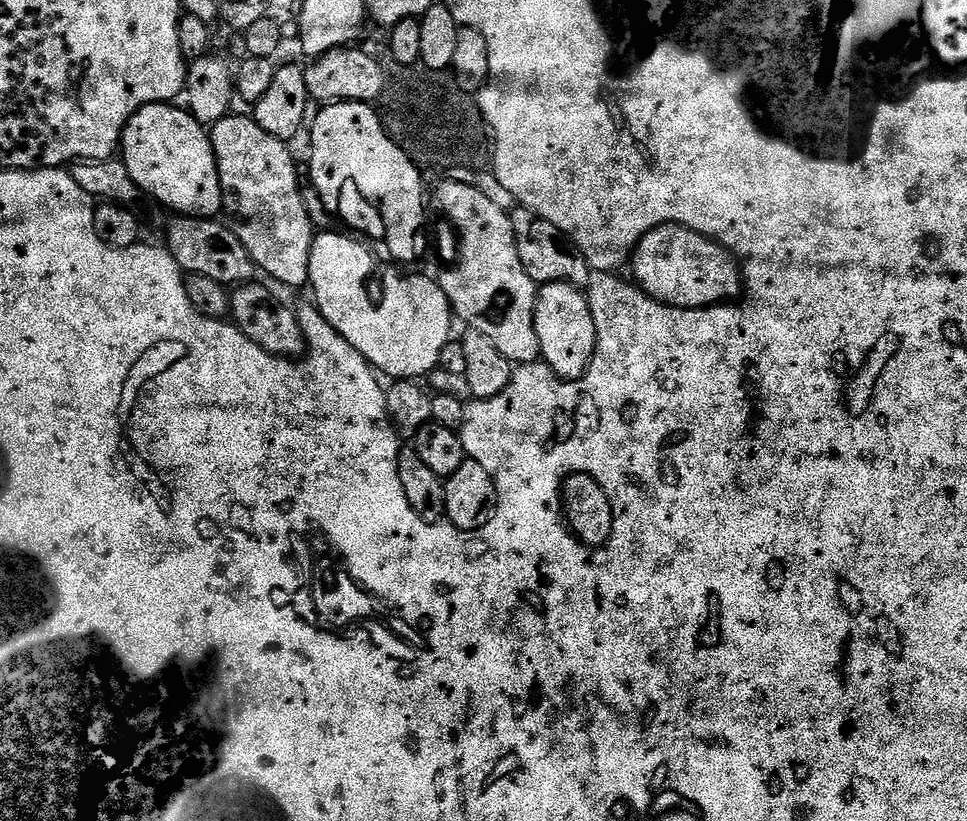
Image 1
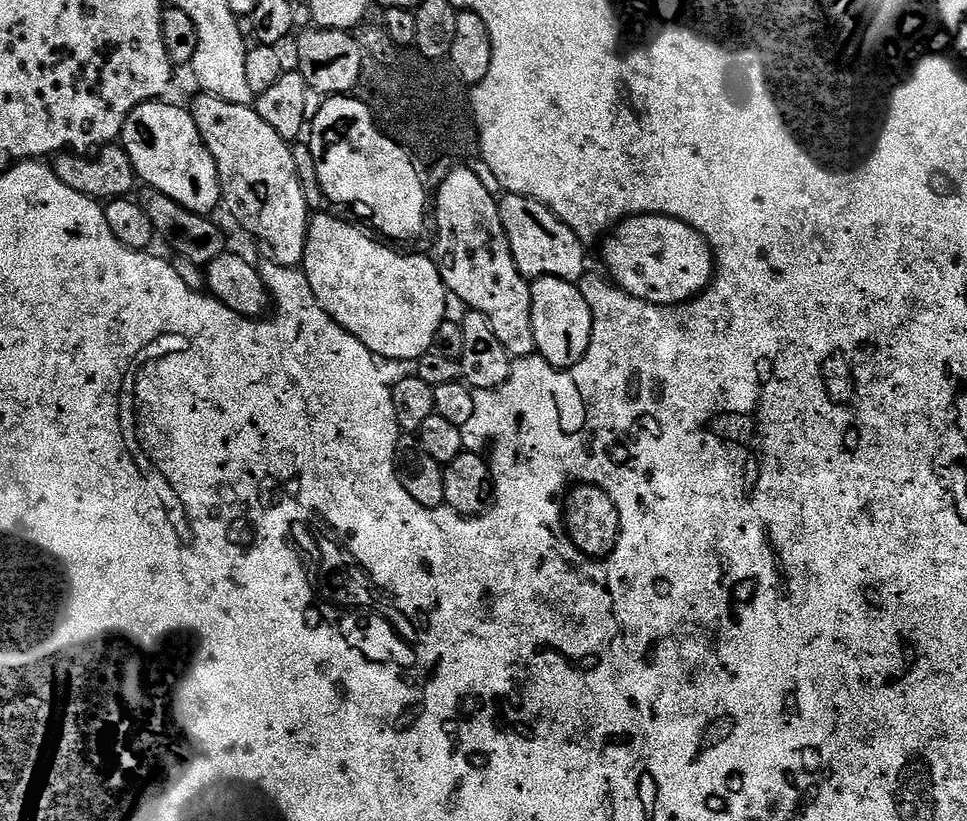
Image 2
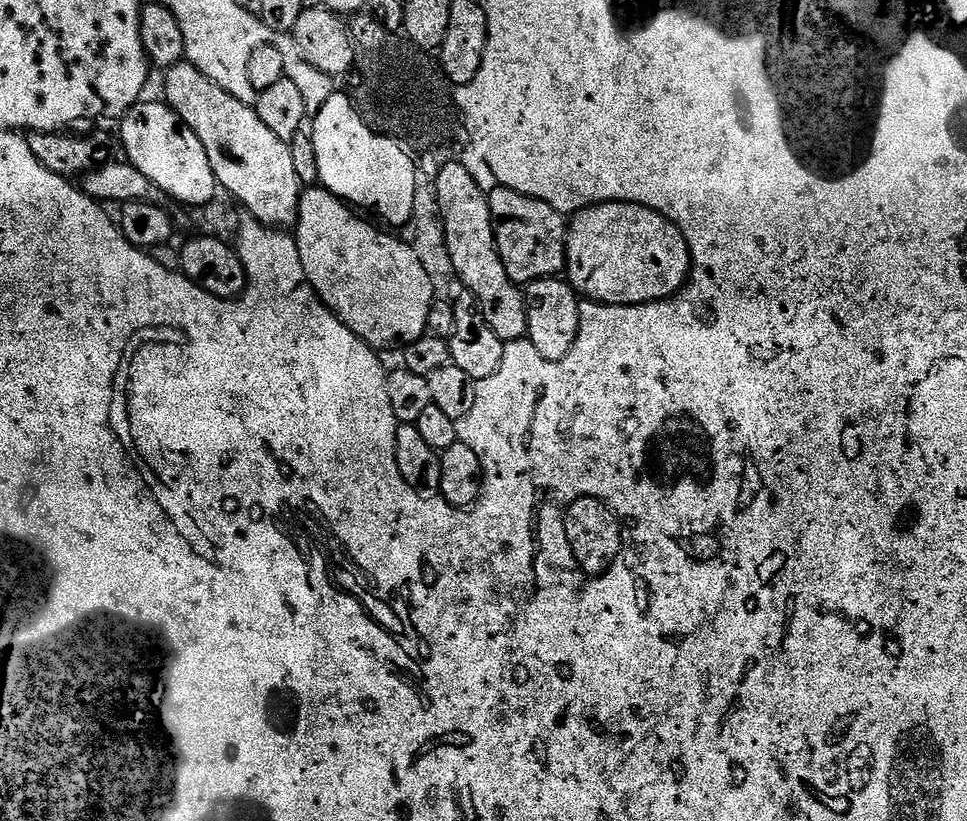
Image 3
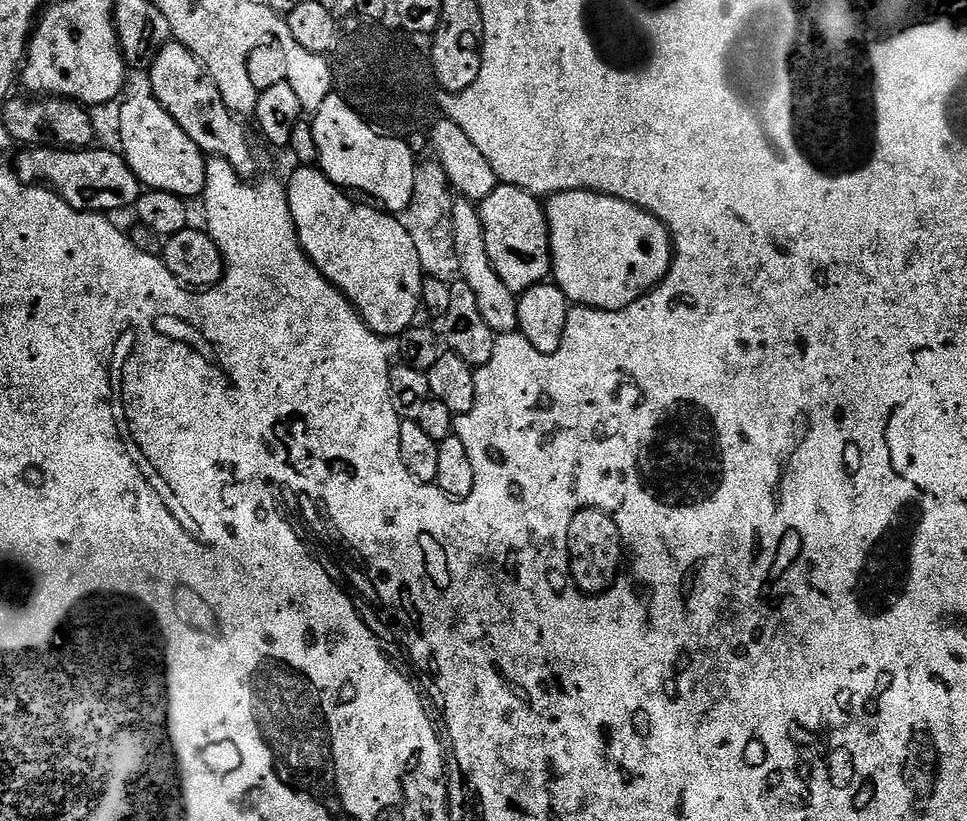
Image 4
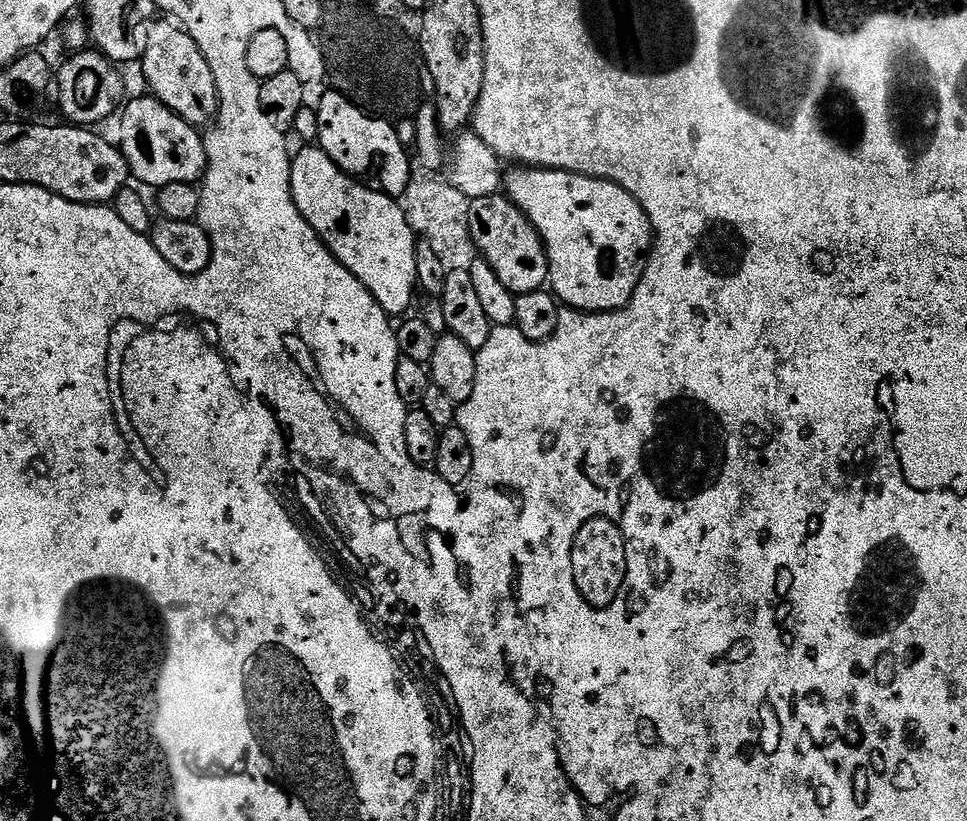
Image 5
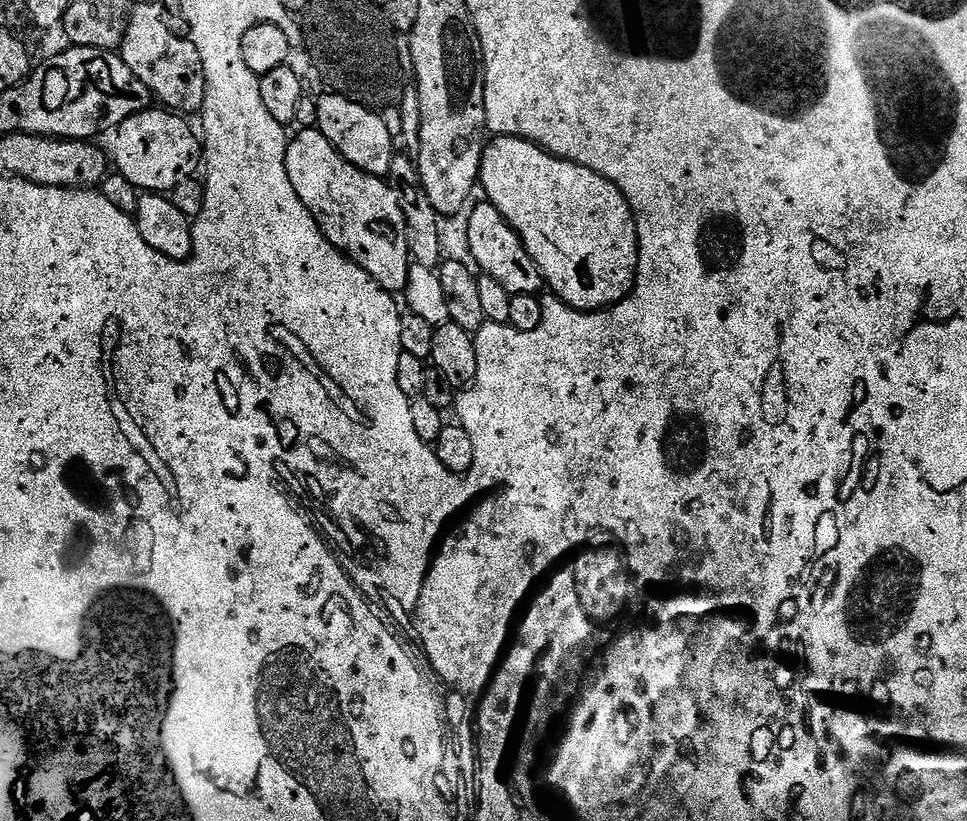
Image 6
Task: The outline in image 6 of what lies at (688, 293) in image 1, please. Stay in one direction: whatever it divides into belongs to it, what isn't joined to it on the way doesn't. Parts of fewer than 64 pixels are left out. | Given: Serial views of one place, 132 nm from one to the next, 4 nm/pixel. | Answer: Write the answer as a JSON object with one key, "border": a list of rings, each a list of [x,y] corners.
{"border":[[[493,135],[484,146],[484,156],[480,160],[478,184],[482,192],[484,188],[485,194],[488,195],[485,196],[487,203],[495,206],[498,214],[502,214],[502,218],[506,218],[510,227],[520,235],[520,241],[526,246],[530,258],[534,258],[538,270],[544,275],[545,285],[559,300],[563,300],[564,303],[569,304],[571,308],[576,308],[579,312],[599,312],[605,308],[611,308],[613,304],[620,303],[632,293],[632,288],[636,285],[636,268],[640,265],[640,243],[636,233],[636,217],[632,215],[632,207],[628,205],[628,199],[621,194],[618,186],[614,186],[606,178],[602,178],[602,174],[581,164],[575,164],[572,160],[563,160],[561,156],[553,156],[539,144],[523,140],[520,136]]]}

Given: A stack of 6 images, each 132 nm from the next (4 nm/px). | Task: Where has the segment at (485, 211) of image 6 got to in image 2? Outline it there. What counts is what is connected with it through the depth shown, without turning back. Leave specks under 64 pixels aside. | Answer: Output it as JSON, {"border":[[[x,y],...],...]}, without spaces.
{"border":[[[504,194],[499,197],[498,203],[514,262],[525,280],[531,282],[543,276],[553,276],[578,282],[586,275],[584,241],[576,237],[574,230],[570,230],[566,222],[562,222],[546,206],[542,206],[540,199],[532,200],[523,194]]]}

